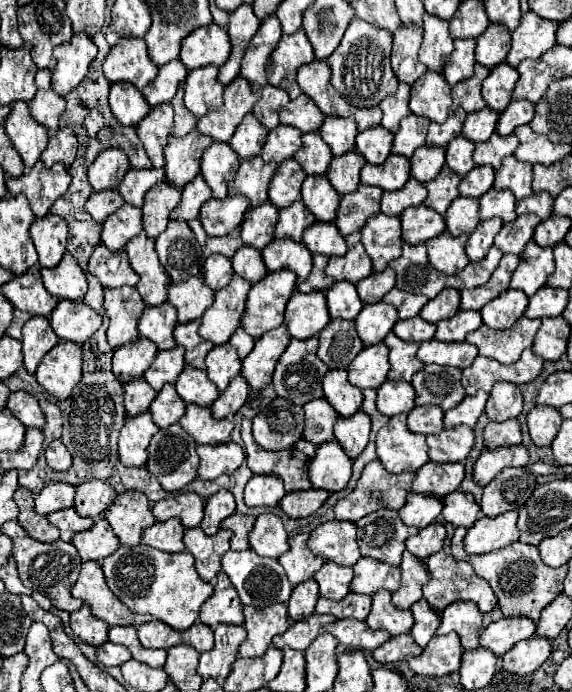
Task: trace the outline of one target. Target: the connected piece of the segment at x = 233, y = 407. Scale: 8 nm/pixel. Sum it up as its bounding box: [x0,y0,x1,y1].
[212,375,248,419]

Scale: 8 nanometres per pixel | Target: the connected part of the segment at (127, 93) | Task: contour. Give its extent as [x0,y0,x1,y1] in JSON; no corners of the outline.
[110,83,150,125]

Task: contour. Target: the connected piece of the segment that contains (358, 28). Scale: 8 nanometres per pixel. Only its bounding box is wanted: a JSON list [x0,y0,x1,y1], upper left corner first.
[326,19,398,107]

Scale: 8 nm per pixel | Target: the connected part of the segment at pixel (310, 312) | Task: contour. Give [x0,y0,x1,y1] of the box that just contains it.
[286,291,330,339]

